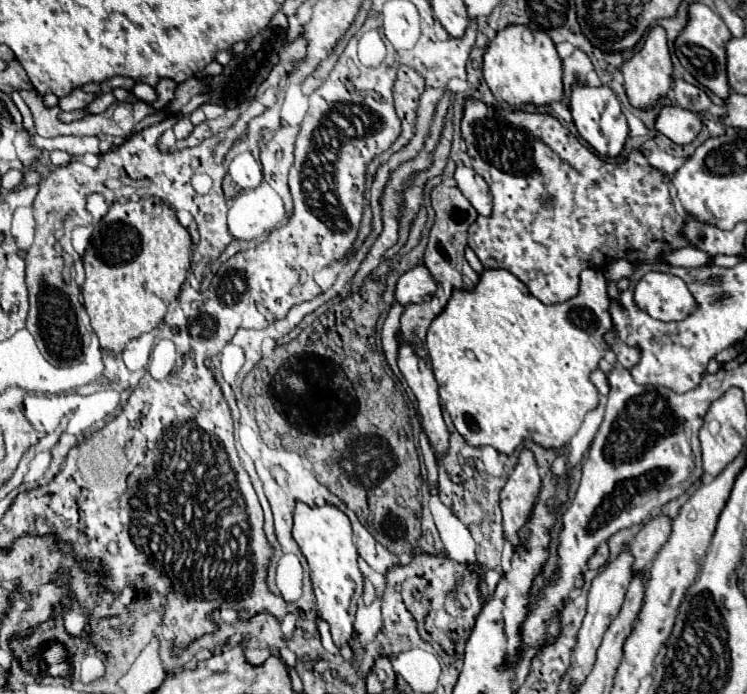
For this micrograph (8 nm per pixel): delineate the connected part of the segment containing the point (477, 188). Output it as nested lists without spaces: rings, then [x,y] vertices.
[[[457,165],[455,181],[457,181],[457,187],[461,189],[461,193],[477,209],[477,213],[483,217],[489,217],[493,203],[491,203],[491,191],[489,191],[489,185],[485,183],[485,179],[481,175],[477,175],[473,169],[469,169],[465,165]]]

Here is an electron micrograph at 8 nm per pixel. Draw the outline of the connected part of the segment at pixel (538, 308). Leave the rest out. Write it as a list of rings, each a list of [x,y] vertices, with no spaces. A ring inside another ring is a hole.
[[[487,269],[481,275],[481,281],[477,283],[477,287],[473,291],[455,291],[453,297],[449,299],[445,311],[431,323],[429,333],[427,333],[427,341],[429,341],[431,367],[433,367],[435,379],[439,383],[441,403],[445,403],[445,409],[447,409],[455,429],[461,433],[461,437],[473,447],[491,445],[503,455],[511,455],[521,445],[521,441],[535,441],[537,445],[541,445],[545,449],[559,449],[559,447],[567,445],[569,439],[579,431],[585,415],[589,411],[597,409],[597,405],[599,405],[599,393],[597,393],[595,385],[591,383],[591,373],[599,367],[599,361],[603,359],[603,353],[609,349],[603,335],[609,333],[609,331],[615,331],[615,325],[613,325],[611,313],[609,313],[609,305],[611,305],[611,301],[609,301],[609,295],[607,295],[607,279],[605,279],[603,273],[597,273],[593,269],[585,269],[581,273],[581,291],[569,303],[543,305],[539,299],[535,299],[527,291],[527,287],[515,275],[511,275],[505,269]]]

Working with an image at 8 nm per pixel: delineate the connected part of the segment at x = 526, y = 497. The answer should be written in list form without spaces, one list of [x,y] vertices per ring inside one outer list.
[[[523,449],[513,475],[501,491],[501,511],[503,511],[503,535],[513,545],[521,547],[519,529],[531,519],[531,511],[537,503],[541,491],[539,467],[529,449]]]

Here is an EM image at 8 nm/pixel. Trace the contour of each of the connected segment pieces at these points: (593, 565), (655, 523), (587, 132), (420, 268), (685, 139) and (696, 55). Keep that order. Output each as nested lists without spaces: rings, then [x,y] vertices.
[[[603,543],[603,545],[595,551],[593,559],[589,559],[589,569],[603,569],[603,567],[607,565],[607,561],[609,561],[609,545]]]
[[[653,515],[647,519],[645,527],[637,533],[635,541],[631,541],[631,553],[635,557],[633,561],[633,575],[643,575],[643,571],[653,561],[653,555],[661,549],[661,543],[669,537],[669,517]]]
[[[575,85],[571,93],[571,115],[575,121],[575,127],[579,135],[601,155],[601,157],[611,157],[615,159],[621,151],[623,145],[629,137],[629,127],[627,119],[623,115],[621,103],[617,95],[609,87],[589,87],[589,85]]]
[[[417,265],[411,271],[403,273],[397,281],[395,299],[401,305],[429,301],[437,291],[437,283],[425,265]]]
[[[663,107],[655,121],[655,129],[667,135],[677,145],[691,143],[699,135],[701,127],[703,127],[701,117],[681,107]]]
[[[693,3],[689,5],[689,23],[685,31],[675,41],[675,55],[679,57],[681,65],[709,91],[717,97],[727,101],[729,97],[729,81],[727,81],[727,55],[725,45],[731,39],[731,31],[727,29],[725,21],[707,5]]]

